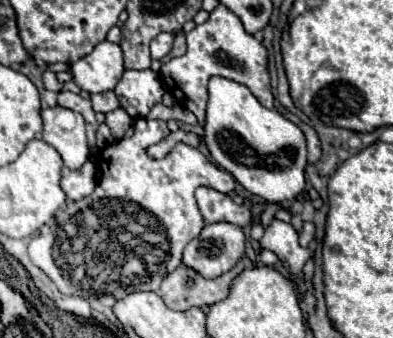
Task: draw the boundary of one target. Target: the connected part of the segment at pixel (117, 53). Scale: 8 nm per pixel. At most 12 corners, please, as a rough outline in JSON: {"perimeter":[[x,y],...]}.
{"perimeter":[[100,42],[70,64],[90,94],[114,90],[124,74],[120,44]]}

